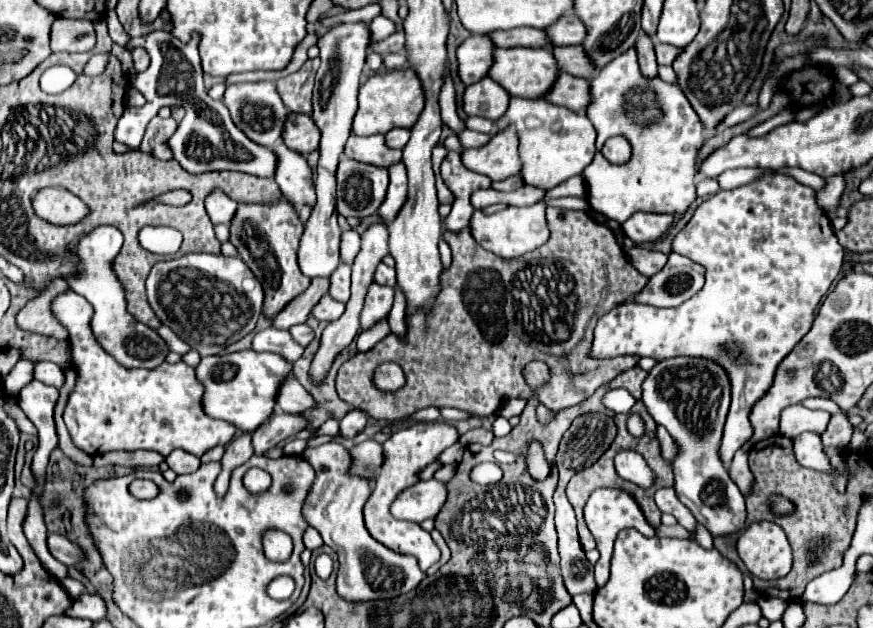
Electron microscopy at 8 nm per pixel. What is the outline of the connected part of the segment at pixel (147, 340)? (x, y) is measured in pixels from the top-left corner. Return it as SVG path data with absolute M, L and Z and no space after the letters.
M100 225L90 233L86 233L84 237L80 237L74 247L76 263L74 271L70 273L70 289L84 295L88 303L94 307L90 327L96 341L106 353L110 353L124 367L152 369L164 361L164 357L168 355L168 347L154 329L136 321L126 309L124 289L120 285L116 271L112 269L112 261L116 259L120 247L122 247L122 233L110 225Z

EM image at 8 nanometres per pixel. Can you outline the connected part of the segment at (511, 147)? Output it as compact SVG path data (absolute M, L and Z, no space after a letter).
M508 125L506 129L498 131L484 147L462 151L462 163L470 171L486 175L492 181L504 181L512 175L522 175L516 129Z

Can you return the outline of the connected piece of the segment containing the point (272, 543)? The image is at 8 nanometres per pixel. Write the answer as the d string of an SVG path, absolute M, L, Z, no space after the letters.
M268 531L264 535L264 553L272 561L286 561L292 553L292 539L280 531Z

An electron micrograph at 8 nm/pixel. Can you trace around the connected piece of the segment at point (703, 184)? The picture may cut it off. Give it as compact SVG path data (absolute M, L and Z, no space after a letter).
M702 177L702 179L698 179L698 195L700 197L704 197L704 195L714 195L714 193L718 193L720 191L720 185L718 185L718 181L716 179L708 179L708 177Z

